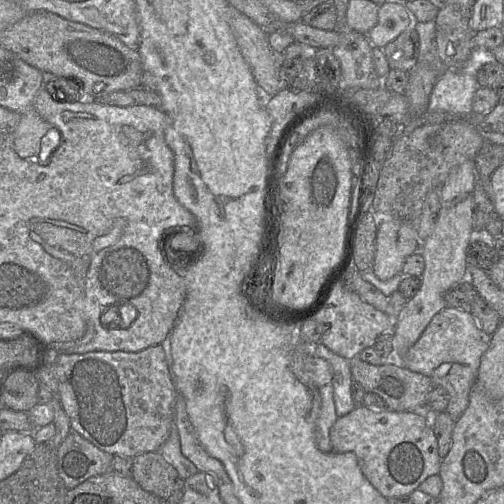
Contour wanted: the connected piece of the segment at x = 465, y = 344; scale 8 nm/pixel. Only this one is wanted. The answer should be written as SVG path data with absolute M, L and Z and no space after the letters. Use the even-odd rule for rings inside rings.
M445 307L433 316L419 339L408 349L406 354L396 360L405 368L429 377L434 386L441 386L447 391L449 402L445 411L456 421L469 404L469 392L476 381L481 357L489 346L489 338L490 335L481 330L470 311Z

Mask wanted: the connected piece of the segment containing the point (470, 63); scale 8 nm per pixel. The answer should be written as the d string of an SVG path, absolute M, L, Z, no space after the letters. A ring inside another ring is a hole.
M474 49L460 68L444 69L431 92L428 112L443 112L457 118L473 113L473 98L480 87L476 74L487 62L496 62L492 52Z

